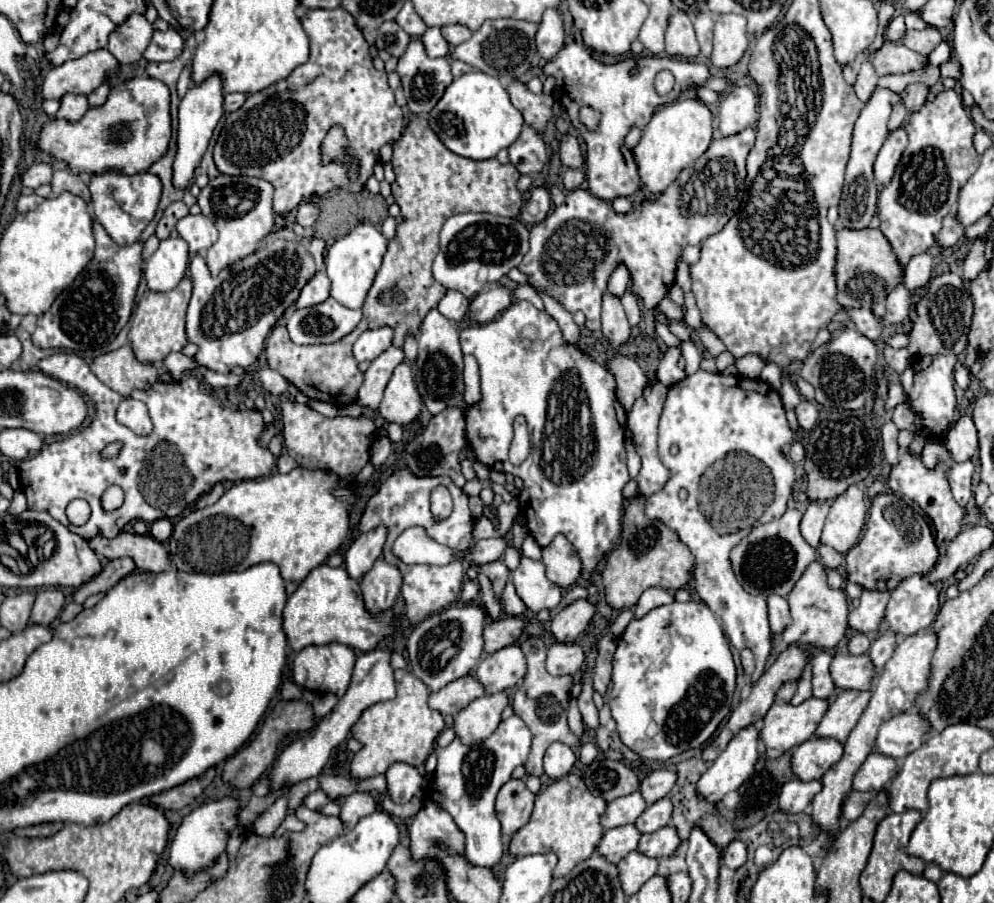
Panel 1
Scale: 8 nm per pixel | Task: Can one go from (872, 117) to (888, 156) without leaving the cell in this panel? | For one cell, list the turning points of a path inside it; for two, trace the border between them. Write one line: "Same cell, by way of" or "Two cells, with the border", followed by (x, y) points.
Two cells, with the border (879, 187), (874, 178), (873, 167), (875, 159), (890, 132)

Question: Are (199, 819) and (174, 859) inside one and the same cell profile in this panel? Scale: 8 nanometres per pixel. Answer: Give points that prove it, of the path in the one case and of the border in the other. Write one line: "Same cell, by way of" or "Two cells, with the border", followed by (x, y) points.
Same cell, by way of (189, 839)

